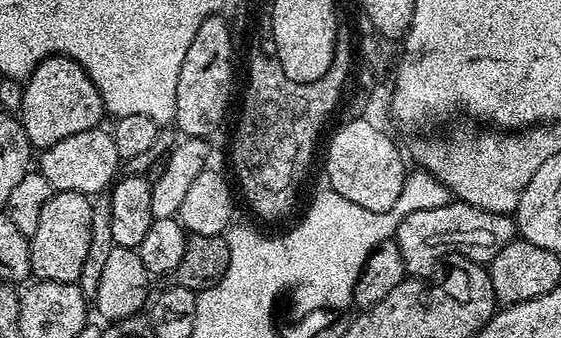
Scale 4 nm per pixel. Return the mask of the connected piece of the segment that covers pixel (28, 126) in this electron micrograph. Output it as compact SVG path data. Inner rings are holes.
M71 57L45 58L26 78L23 90L25 99L21 99L18 116L29 143L39 151L61 143L61 139L69 139L69 135L100 128L99 120L105 117L101 91L97 91L93 79Z

